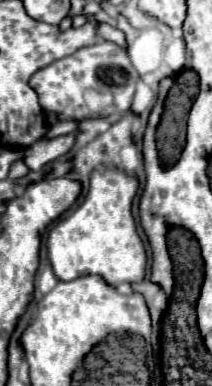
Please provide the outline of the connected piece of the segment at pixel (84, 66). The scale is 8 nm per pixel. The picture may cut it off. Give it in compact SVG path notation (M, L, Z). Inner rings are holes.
M100 40L94 46L86 46L82 50L76 50L74 54L38 70L38 74L34 74L30 78L30 86L38 92L42 108L46 112L58 114L60 120L68 120L68 118L86 120L86 118L96 118L96 116L110 116L110 114L118 114L118 112L120 114L128 112L132 106L132 98L134 98L138 80L140 80L140 74L132 66L126 50L114 42ZM86 90L96 90L100 94L110 96L112 104L106 106L102 112L94 112L92 108L88 108Z

